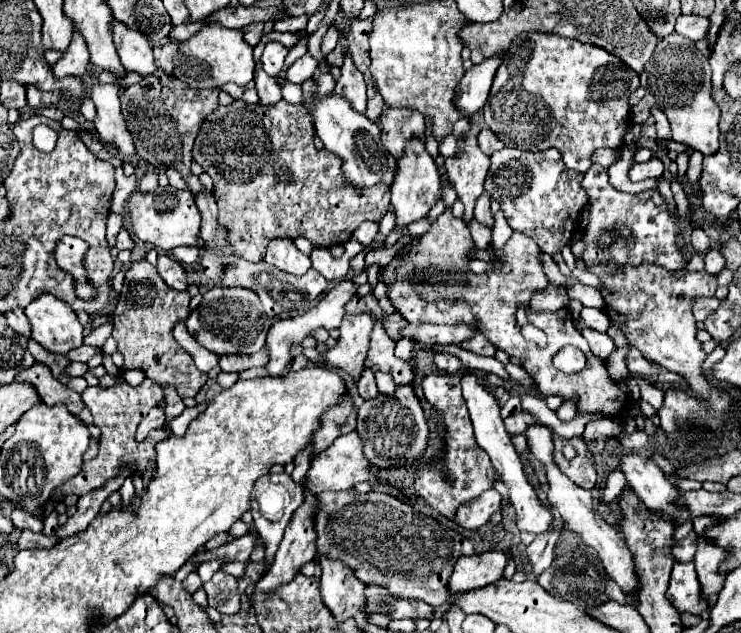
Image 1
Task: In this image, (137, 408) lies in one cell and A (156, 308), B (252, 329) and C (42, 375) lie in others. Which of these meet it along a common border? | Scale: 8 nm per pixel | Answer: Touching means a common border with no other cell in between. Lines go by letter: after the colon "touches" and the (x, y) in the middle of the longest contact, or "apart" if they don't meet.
A: touches (153, 381)
B: apart
C: touches (82, 400)

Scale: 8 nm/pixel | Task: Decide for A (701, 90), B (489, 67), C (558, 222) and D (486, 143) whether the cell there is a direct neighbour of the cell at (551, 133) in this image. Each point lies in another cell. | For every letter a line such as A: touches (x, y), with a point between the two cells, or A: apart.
A: touches (630, 115)
B: touches (492, 82)
C: touches (545, 150)
D: touches (496, 135)

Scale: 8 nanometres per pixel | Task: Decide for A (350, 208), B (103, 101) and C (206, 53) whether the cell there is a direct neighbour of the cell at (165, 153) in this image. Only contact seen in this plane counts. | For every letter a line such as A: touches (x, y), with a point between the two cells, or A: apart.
A: touches (198, 132)
B: touches (125, 121)
C: touches (192, 86)

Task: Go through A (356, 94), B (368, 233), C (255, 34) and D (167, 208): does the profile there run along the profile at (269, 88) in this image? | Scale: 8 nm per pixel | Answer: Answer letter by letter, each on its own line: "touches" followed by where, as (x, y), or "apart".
A: apart
B: apart
C: apart
D: apart

